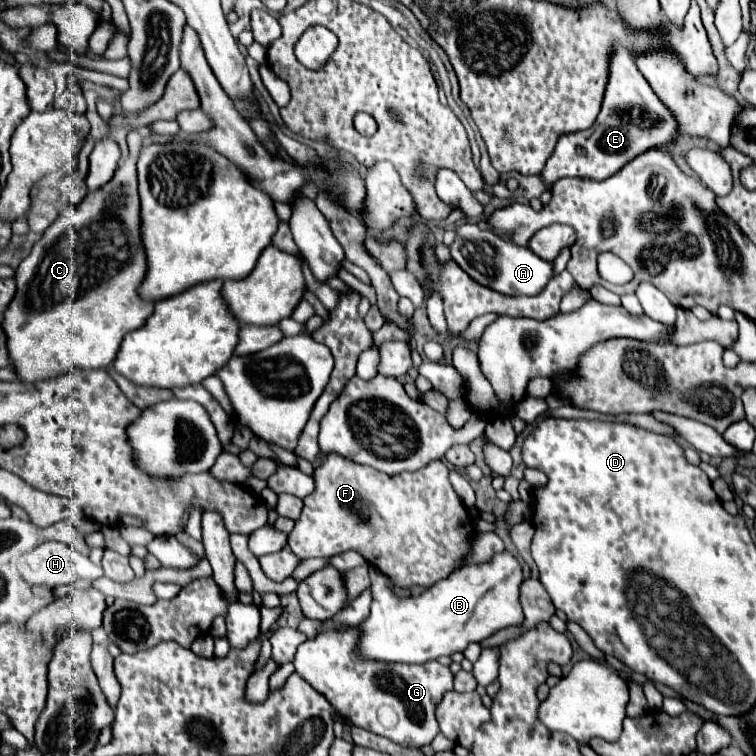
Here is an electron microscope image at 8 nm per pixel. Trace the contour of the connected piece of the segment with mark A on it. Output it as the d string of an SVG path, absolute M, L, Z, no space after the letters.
M466 223L456 229L458 237L450 245L452 259L480 285L486 285L504 295L538 295L554 277L554 263L542 261L530 247L520 247L510 239L480 229L476 223Z

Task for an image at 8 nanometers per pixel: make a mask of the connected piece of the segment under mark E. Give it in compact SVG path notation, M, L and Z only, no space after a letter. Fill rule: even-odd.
M614 41L608 65L608 85L598 119L588 131L578 131L560 137L552 157L548 159L542 171L542 177L550 185L562 177L586 177L596 181L608 179L636 155L672 141L674 133L676 121L672 113L654 95L648 81L636 69L630 53L618 41Z

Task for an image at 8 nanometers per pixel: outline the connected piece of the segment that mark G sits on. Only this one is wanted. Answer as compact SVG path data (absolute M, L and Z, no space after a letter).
M348 629L320 633L314 639L304 641L298 645L294 657L296 673L314 685L314 689L354 725L406 747L428 745L440 733L434 717L436 705L442 695L454 687L454 675L450 669L438 661L422 665L366 661L354 655L356 639L358 629Z

